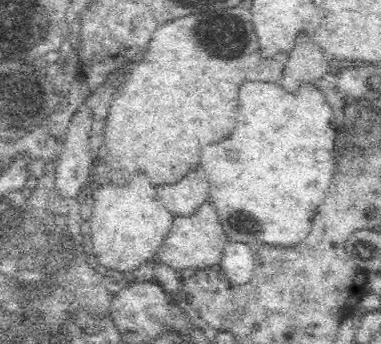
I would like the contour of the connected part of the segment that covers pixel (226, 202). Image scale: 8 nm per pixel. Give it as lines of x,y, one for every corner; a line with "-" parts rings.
243,81
239,85
239,117
237,117
237,123
235,123
235,129
233,133
219,141
219,143
211,143
207,147
201,149
201,165
205,167
205,173
207,173
207,179
211,181
209,185
209,199
211,203
217,207
219,211
219,219
223,223
223,229
231,241
245,241
255,246
255,241
261,241
261,243
277,243
277,245
291,245
299,239
305,237
309,227
313,223
315,212
320,206
320,203
325,199
325,193
327,193
327,187
329,187
329,181
333,179
333,173
337,171
337,157
335,157
335,149
339,141
337,141
336,125
333,123
333,110
329,101
325,98
325,95
313,87
311,83
303,83
295,93
287,93
281,85
277,83
271,83
271,81

